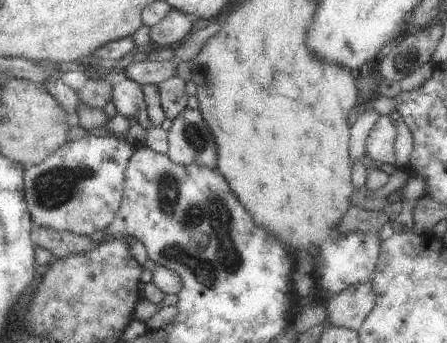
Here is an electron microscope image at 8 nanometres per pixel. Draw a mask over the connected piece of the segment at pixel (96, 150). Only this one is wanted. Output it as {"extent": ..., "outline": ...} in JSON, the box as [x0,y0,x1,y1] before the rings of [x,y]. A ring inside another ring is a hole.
{"extent":[24,113,134,236],"outline":[[[117,113],[98,135],[71,140],[25,170],[24,198],[35,226],[90,236],[113,221],[122,201],[127,163],[134,151],[127,142],[129,125],[127,117]]]}

